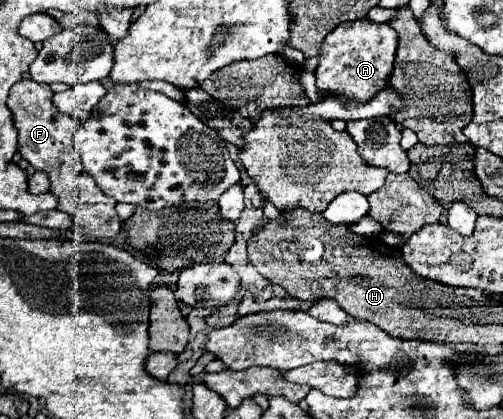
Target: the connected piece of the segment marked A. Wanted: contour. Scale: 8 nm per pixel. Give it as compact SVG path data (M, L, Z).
M366 18L340 24L320 46L316 68L316 86L320 96L342 96L342 100L356 100L360 104L372 100L372 96L388 84L388 76L394 68L396 44L396 32L388 28L388 24L376 24Z

